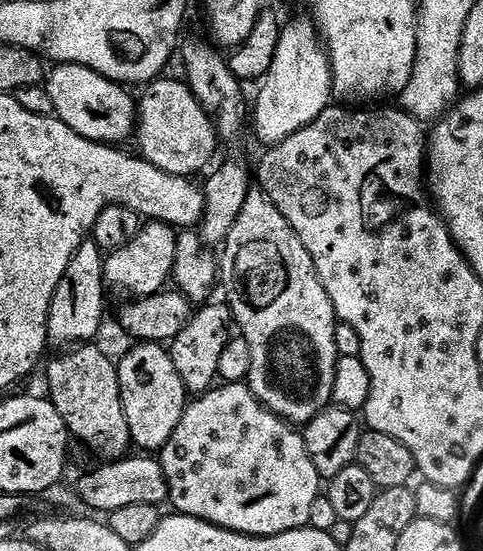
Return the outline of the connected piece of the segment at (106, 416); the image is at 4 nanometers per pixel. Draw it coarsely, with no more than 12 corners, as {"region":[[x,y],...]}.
{"region":[[80,345],[48,367],[69,436],[108,461],[129,454],[113,356]]}

